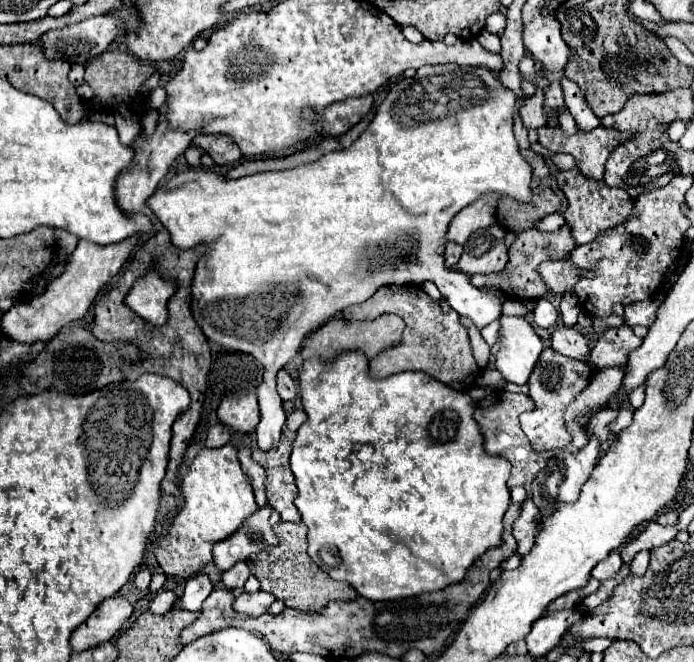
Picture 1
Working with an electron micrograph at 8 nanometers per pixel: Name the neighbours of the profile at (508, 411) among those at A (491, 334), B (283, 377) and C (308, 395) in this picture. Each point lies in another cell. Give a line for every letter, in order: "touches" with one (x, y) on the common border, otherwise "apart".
A: apart
B: apart
C: touches (485, 448)

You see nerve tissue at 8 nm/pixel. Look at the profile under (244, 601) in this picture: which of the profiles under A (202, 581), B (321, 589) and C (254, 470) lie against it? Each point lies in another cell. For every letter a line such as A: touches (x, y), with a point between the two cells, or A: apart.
A: apart
B: touches (270, 593)
C: apart

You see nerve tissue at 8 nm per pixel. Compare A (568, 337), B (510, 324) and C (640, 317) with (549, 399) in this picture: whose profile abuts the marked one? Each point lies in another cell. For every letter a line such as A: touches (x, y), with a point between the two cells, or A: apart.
A: touches (567, 355)
B: touches (536, 364)
C: apart

